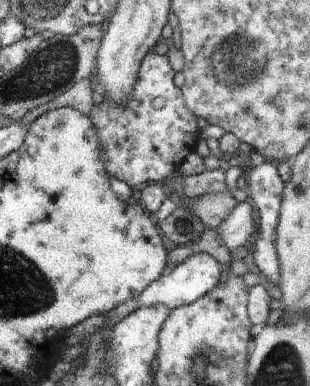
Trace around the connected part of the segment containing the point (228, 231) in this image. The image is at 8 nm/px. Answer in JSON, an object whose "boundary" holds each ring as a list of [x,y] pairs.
{"boundary":[[[246,200],[237,204],[237,208],[233,208],[233,214],[229,214],[214,232],[217,232],[221,244],[231,250],[232,254],[236,249],[246,246],[255,232],[251,203]]]}

